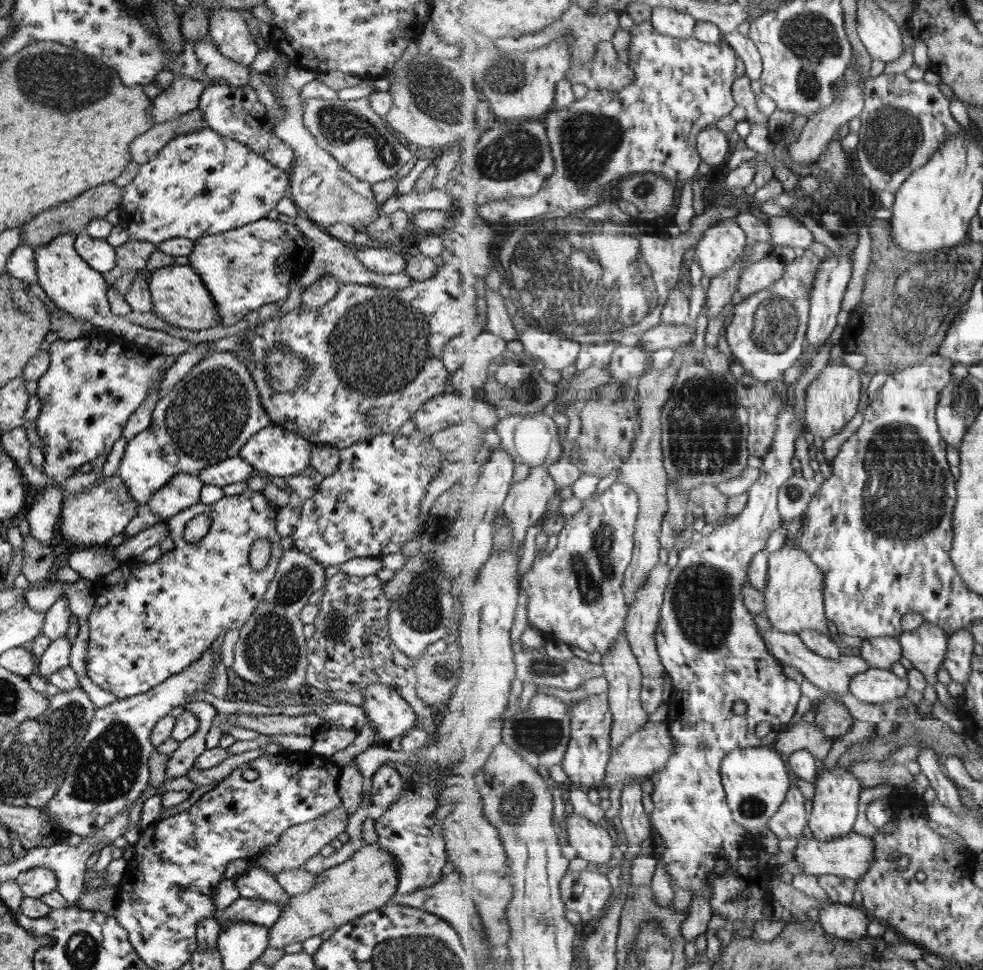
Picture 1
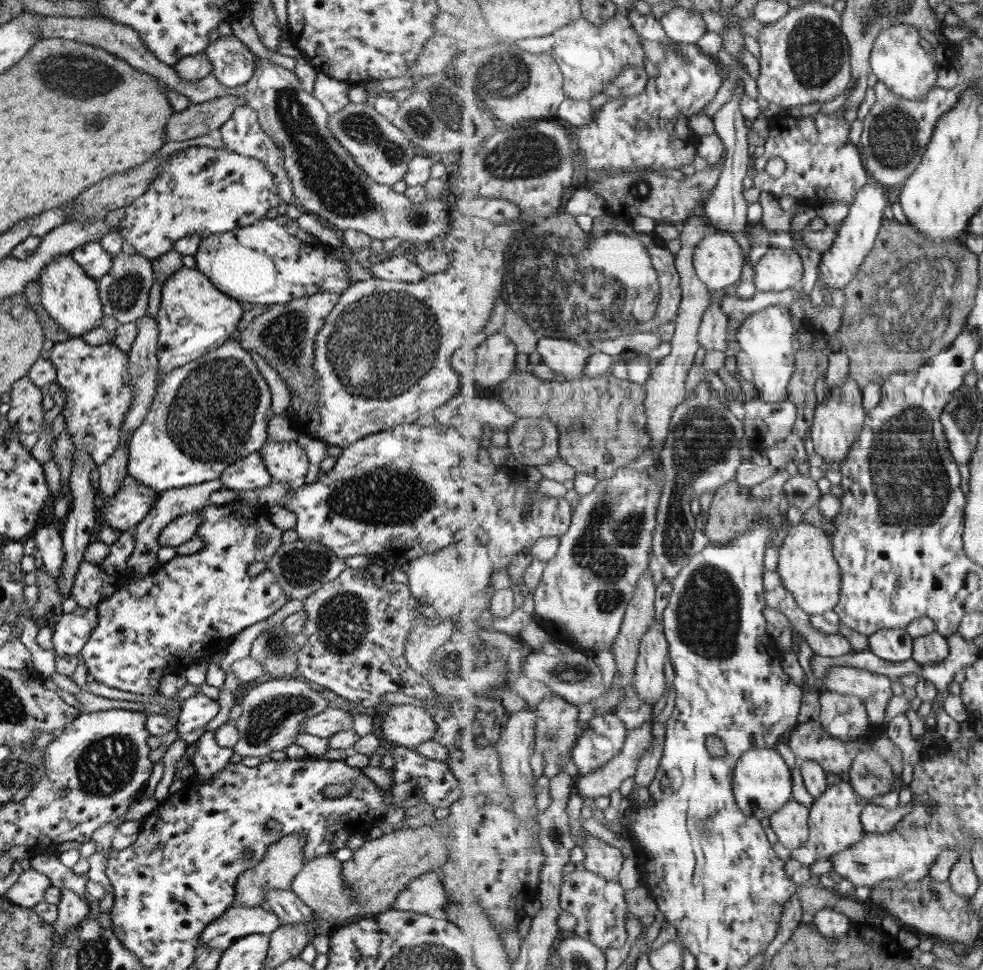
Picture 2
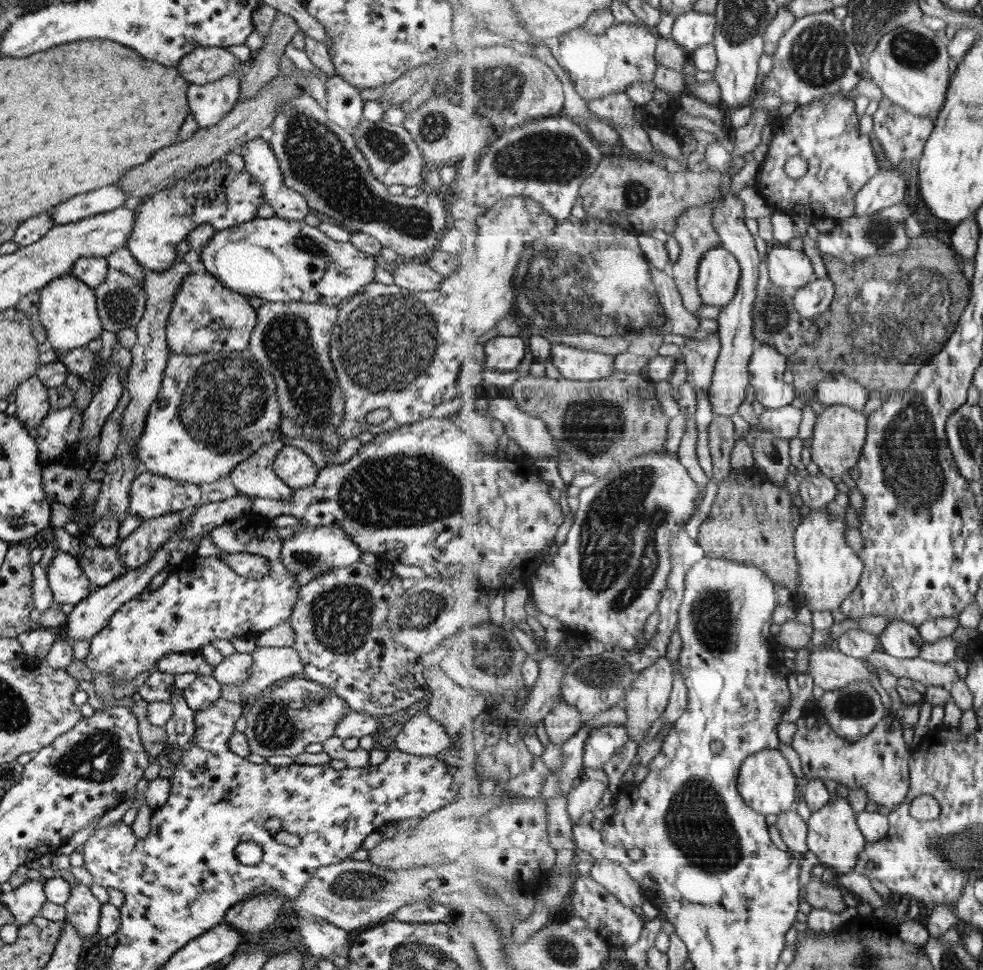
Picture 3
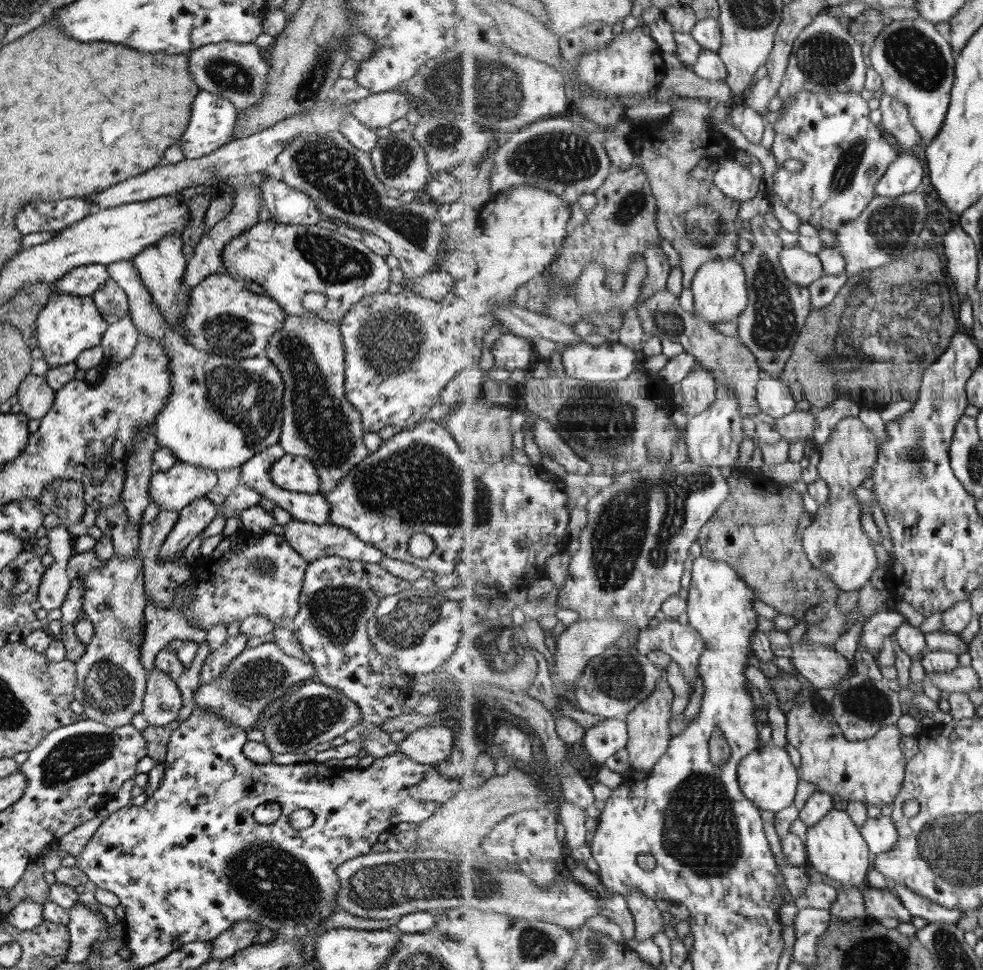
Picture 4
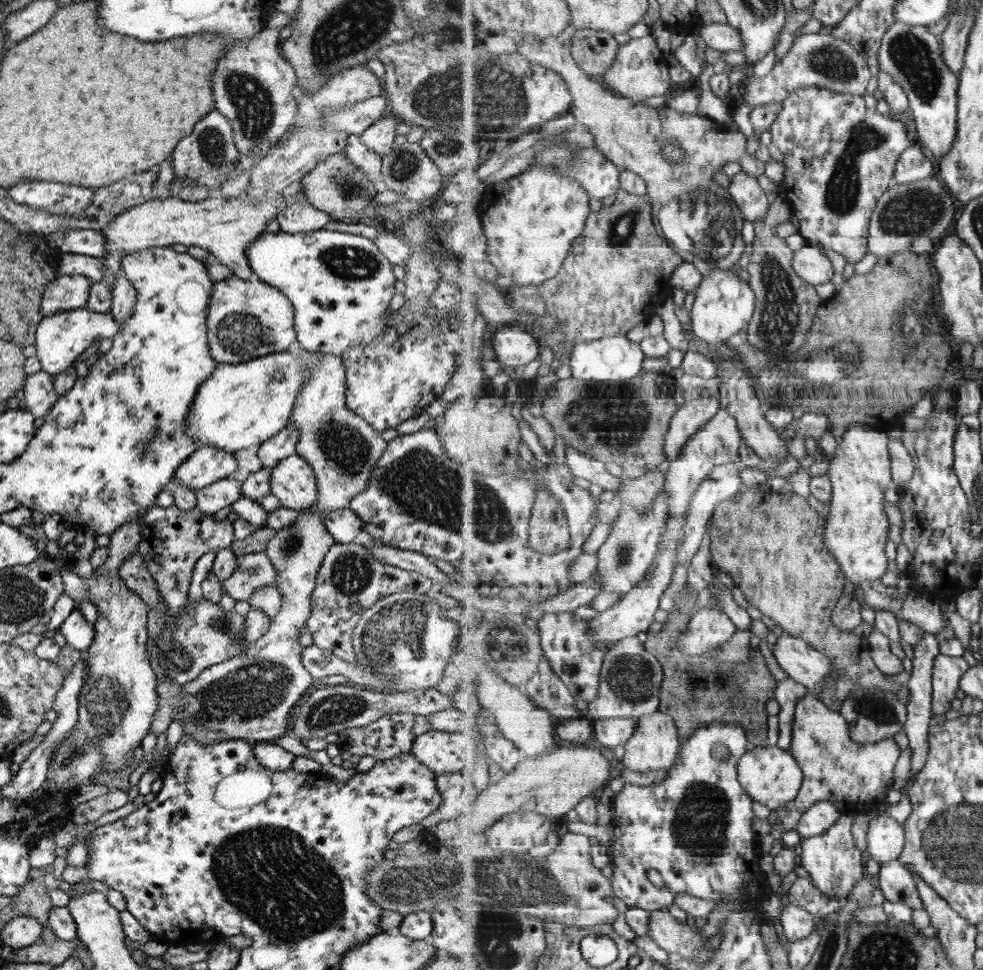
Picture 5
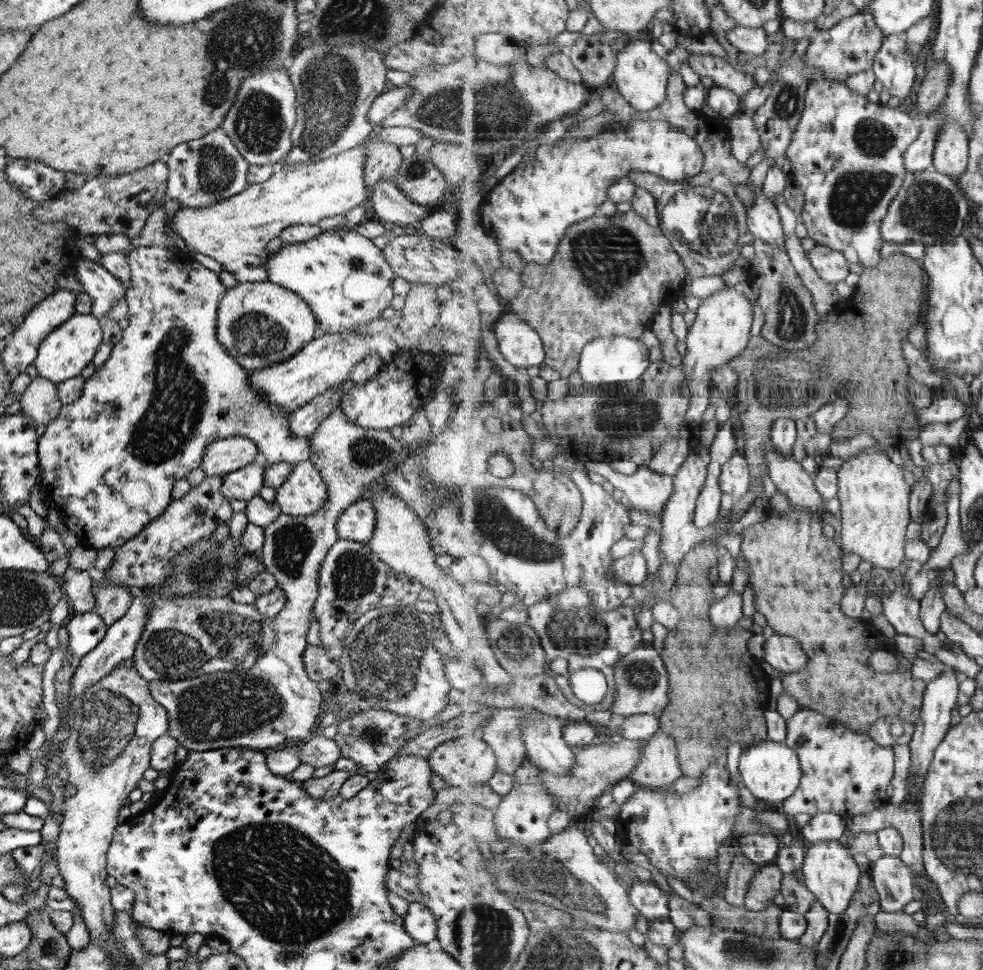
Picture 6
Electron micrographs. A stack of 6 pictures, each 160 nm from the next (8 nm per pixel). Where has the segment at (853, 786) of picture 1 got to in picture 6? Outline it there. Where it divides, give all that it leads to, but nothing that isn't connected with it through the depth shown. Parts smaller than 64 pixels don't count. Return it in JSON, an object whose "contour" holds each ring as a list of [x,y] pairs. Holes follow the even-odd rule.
{"contour":[[[839,840],[809,843],[804,858],[801,871],[809,890],[830,913],[840,915],[847,911],[866,872],[853,860],[850,847],[843,846]]]}

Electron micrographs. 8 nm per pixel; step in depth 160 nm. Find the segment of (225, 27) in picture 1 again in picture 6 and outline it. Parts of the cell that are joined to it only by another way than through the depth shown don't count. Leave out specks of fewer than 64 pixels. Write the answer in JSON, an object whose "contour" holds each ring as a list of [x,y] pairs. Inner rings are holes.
{"contour":[[[220,126],[198,139],[176,144],[168,152],[165,166],[168,170],[165,198],[177,200],[179,208],[205,208],[227,200],[248,186],[246,174],[249,164]]]}

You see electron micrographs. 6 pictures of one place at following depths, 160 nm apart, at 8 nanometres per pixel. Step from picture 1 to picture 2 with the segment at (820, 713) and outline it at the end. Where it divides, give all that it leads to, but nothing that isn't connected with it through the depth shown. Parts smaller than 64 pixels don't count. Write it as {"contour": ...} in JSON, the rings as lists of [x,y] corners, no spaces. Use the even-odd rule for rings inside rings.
{"contour":[[[821,690],[821,716],[827,733],[844,739],[862,739],[873,724],[865,701],[854,695]]]}

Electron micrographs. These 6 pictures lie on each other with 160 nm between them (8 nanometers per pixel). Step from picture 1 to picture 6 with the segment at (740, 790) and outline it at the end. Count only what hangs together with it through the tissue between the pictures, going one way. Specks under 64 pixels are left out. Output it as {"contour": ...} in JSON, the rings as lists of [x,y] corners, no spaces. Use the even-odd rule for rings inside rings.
{"contour":[[[767,740],[746,746],[740,756],[739,770],[744,786],[756,798],[773,807],[780,807],[785,800],[793,796],[802,782],[802,765],[798,753],[785,742]]]}

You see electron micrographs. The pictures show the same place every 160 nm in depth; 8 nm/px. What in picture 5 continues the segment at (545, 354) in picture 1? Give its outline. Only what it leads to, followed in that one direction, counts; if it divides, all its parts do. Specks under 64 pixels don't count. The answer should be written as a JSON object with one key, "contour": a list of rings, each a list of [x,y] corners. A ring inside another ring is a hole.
{"contour":[[[615,336],[576,345],[571,353],[569,365],[571,366],[571,376],[575,379],[629,382],[642,371],[644,358],[646,358],[646,354],[643,353],[641,345],[630,340],[629,336]]]}

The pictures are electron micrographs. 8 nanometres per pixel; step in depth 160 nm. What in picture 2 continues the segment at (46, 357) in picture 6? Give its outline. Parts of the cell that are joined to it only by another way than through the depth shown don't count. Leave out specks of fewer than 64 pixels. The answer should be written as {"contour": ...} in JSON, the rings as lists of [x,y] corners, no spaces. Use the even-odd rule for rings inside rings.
{"contour":[[[57,256],[49,264],[43,266],[43,272],[37,282],[37,295],[45,312],[54,320],[59,328],[63,328],[69,338],[80,338],[82,334],[93,330],[101,324],[104,315],[98,297],[95,280],[83,272],[71,256]]]}

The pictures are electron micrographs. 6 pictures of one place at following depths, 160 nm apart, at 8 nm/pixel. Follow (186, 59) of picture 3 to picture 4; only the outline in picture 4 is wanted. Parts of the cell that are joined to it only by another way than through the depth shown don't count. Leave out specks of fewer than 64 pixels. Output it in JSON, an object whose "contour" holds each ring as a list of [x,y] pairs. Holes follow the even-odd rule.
{"contour":[[[253,42],[206,44],[188,51],[188,72],[199,91],[227,99],[238,117],[246,108],[254,107],[266,91],[266,76],[270,67],[267,50],[257,47]]]}

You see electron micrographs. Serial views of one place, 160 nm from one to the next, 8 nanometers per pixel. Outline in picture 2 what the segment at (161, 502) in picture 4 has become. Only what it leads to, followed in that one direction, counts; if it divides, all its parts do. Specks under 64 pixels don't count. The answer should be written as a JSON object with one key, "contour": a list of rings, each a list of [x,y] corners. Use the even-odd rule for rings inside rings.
{"contour":[[[129,475],[119,483],[119,490],[96,509],[98,526],[105,522],[113,530],[133,528],[149,512],[160,494]]]}

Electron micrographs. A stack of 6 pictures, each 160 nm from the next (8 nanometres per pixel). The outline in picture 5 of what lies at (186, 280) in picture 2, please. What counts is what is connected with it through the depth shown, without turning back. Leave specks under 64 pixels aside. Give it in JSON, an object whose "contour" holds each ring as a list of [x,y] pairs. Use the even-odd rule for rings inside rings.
{"contour":[[[232,276],[214,282],[207,305],[206,338],[209,355],[217,363],[237,364],[260,357],[261,354],[285,352],[297,342],[292,304],[282,292],[256,279],[240,280]]]}

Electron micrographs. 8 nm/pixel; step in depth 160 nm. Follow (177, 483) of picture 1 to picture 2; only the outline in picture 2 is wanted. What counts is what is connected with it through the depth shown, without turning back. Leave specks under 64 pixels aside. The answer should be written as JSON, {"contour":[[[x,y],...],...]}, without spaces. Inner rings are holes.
{"contour":[[[215,479],[191,486],[184,486],[183,488],[163,491],[160,493],[159,498],[155,498],[154,505],[151,505],[149,512],[133,527],[134,547],[126,560],[126,572],[131,576],[131,579],[140,579],[161,564],[155,558],[155,553],[161,547],[156,540],[165,526],[178,516],[197,511],[208,503],[209,495],[219,489],[225,489],[225,486],[222,486],[218,479]]]}

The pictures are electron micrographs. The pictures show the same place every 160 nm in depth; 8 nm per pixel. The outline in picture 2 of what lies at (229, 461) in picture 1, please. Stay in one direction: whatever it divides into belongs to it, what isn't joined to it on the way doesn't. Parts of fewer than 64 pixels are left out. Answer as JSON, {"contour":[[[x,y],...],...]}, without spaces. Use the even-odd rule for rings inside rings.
{"contour":[[[255,451],[227,466],[219,475],[218,481],[225,489],[243,492],[261,489],[272,482],[272,478],[265,470],[260,454]]]}

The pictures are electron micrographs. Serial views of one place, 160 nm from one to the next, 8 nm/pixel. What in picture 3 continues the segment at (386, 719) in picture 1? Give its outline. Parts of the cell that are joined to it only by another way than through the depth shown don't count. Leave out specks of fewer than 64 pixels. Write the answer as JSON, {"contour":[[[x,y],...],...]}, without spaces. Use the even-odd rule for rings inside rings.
{"contour":[[[415,714],[392,738],[392,747],[413,756],[440,756],[449,748],[450,738],[435,720],[426,714]]]}

